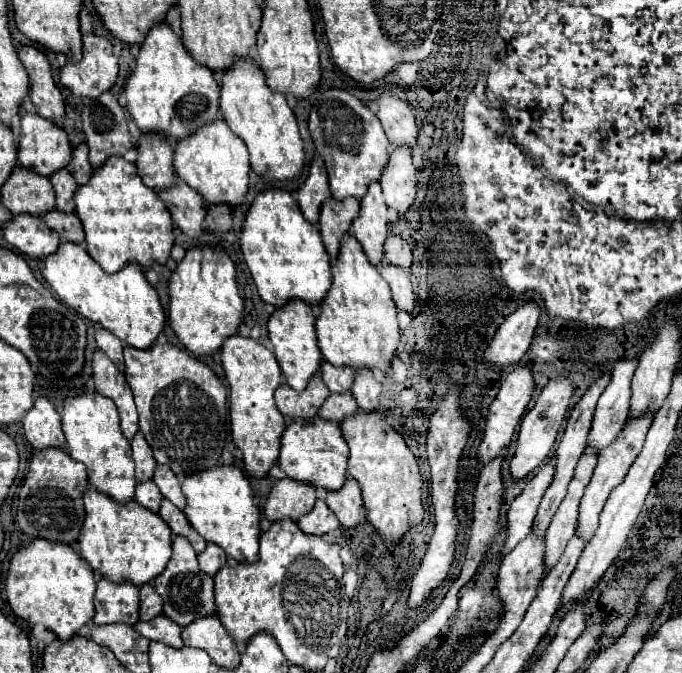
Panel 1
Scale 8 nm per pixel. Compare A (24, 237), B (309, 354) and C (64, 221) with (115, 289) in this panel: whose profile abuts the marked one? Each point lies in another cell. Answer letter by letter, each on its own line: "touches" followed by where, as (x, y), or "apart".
A: touches (52, 254)
B: apart
C: touches (72, 242)

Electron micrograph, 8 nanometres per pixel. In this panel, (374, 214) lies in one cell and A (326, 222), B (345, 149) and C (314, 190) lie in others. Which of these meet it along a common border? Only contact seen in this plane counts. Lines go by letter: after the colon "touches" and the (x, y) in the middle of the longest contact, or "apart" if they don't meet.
A: touches (356, 217)
B: touches (368, 187)
C: apart

